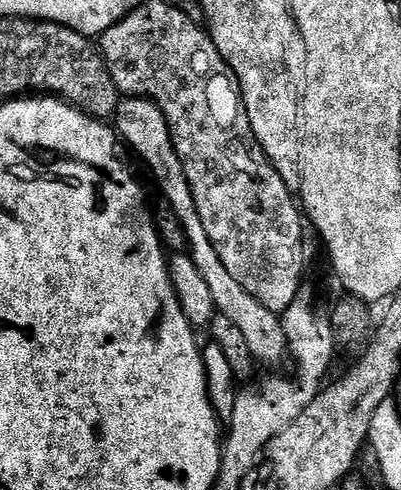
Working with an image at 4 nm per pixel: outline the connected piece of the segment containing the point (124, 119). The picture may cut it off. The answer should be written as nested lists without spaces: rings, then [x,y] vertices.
[[[126,96],[119,101],[112,119],[113,129],[119,139],[134,149],[134,154],[150,169],[158,190],[162,193],[161,201],[176,214],[186,233],[186,249],[190,259],[196,264],[197,271],[208,284],[212,292],[212,300],[217,313],[228,316],[228,320],[236,323],[244,341],[248,344],[248,352],[252,352],[255,363],[274,366],[283,357],[287,357],[286,337],[282,331],[282,320],[279,315],[272,313],[253,296],[248,296],[244,288],[233,279],[224,268],[220,256],[216,256],[216,248],[212,248],[212,240],[208,240],[208,232],[200,220],[200,212],[196,212],[196,200],[192,200],[192,188],[188,184],[188,176],[184,176],[184,164],[180,164],[180,156],[176,156],[176,148],[172,144],[172,136],[168,128],[168,120],[164,120],[164,112],[151,98]]]

